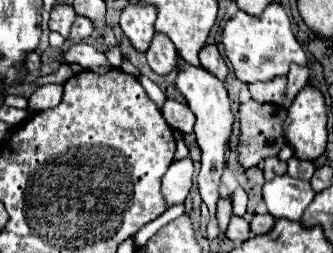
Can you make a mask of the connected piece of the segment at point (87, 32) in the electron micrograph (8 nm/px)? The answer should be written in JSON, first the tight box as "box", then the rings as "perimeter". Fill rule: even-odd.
{"box":[68,16,94,42],"perimeter":[[[76,16],[74,24],[72,24],[72,30],[70,30],[70,36],[68,40],[72,42],[80,42],[80,40],[88,40],[92,36],[94,28],[92,28],[92,22],[84,16]]]}

